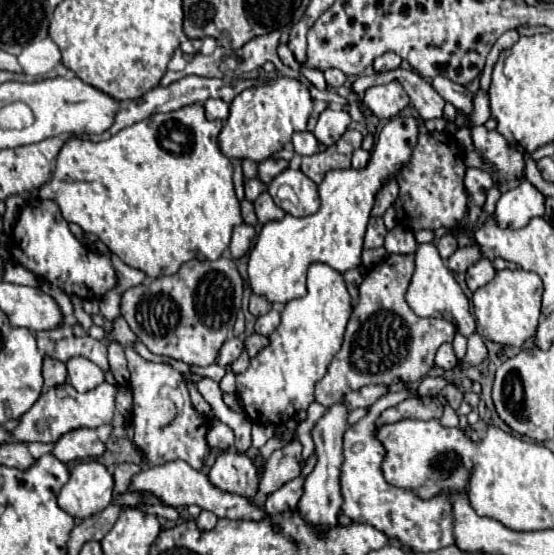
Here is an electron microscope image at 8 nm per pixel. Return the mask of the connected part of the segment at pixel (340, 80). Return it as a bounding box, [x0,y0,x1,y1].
[324,69,346,89]

